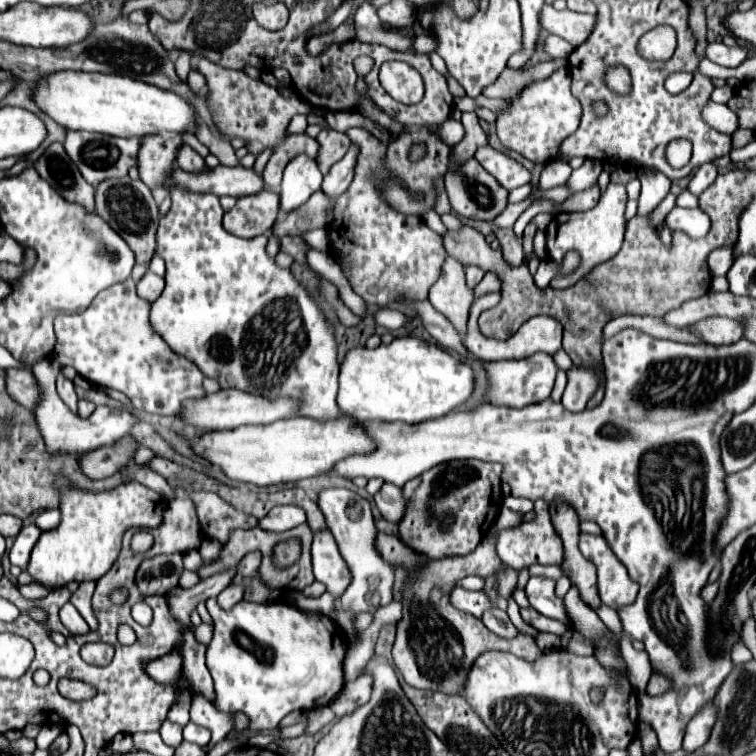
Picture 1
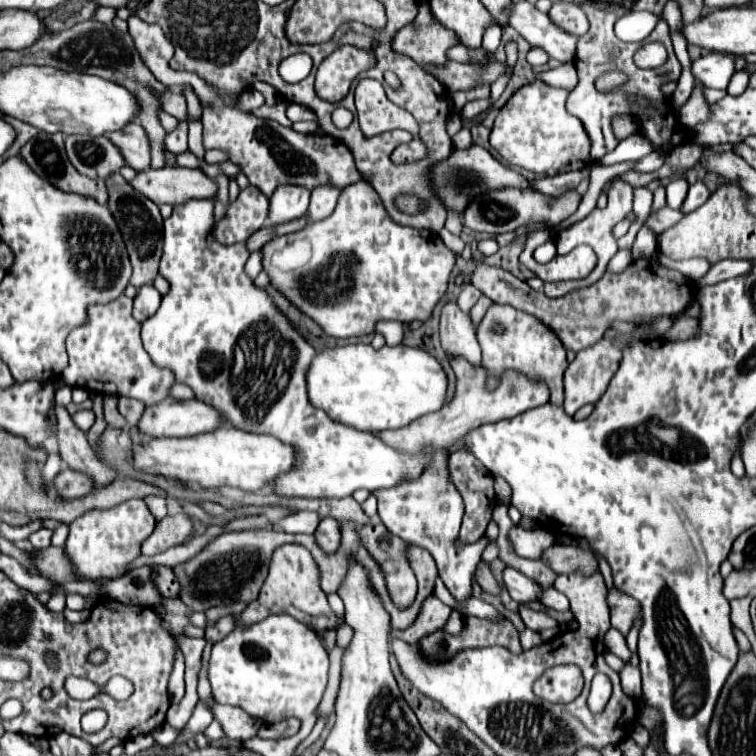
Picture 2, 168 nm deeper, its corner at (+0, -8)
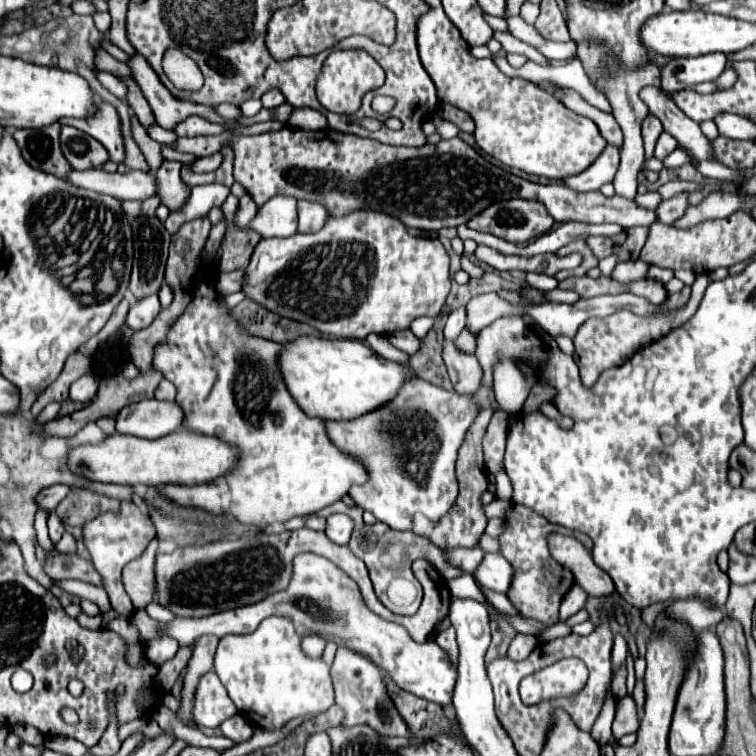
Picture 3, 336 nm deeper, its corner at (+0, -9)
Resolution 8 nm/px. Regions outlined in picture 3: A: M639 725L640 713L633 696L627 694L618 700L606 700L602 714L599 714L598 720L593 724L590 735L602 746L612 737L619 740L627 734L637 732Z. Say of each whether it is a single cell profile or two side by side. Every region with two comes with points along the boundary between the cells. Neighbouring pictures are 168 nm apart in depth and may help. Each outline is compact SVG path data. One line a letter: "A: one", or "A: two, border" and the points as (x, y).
A: two, border (615, 700), (614, 717), (611, 723), (612, 736)

